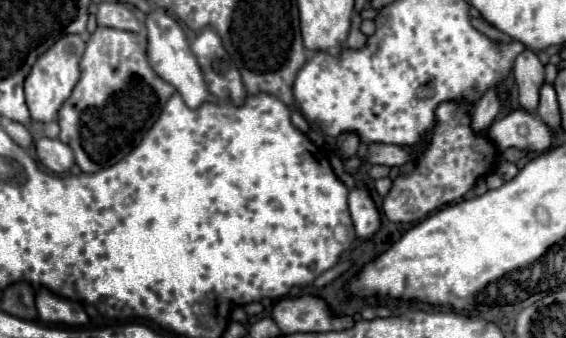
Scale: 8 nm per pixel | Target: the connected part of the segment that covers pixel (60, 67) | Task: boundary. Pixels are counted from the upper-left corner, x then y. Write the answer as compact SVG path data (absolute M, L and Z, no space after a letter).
M64 35L46 53L42 53L36 59L30 75L24 81L26 105L28 105L32 121L48 123L48 121L56 119L60 105L70 97L70 93L72 93L72 89L80 77L78 63L80 63L80 57L84 53L84 47L86 47L86 41L82 35Z

